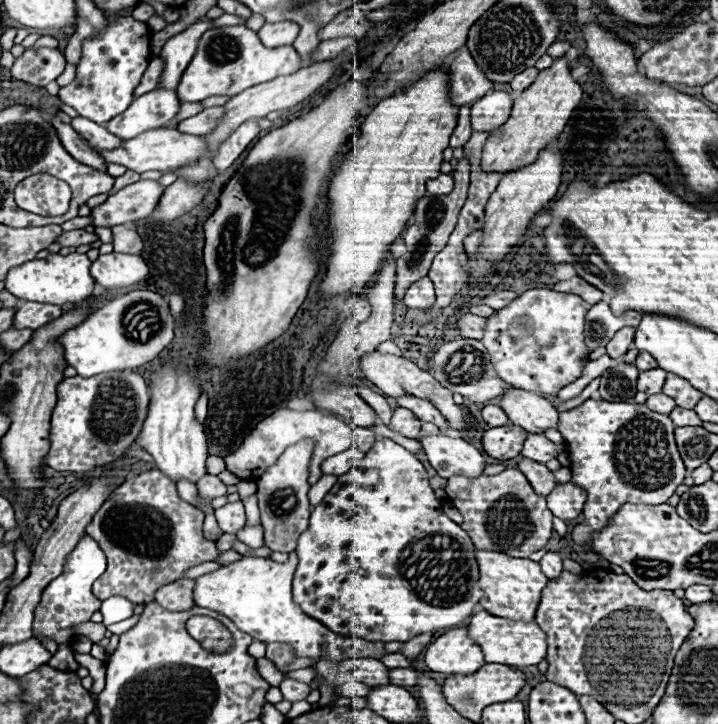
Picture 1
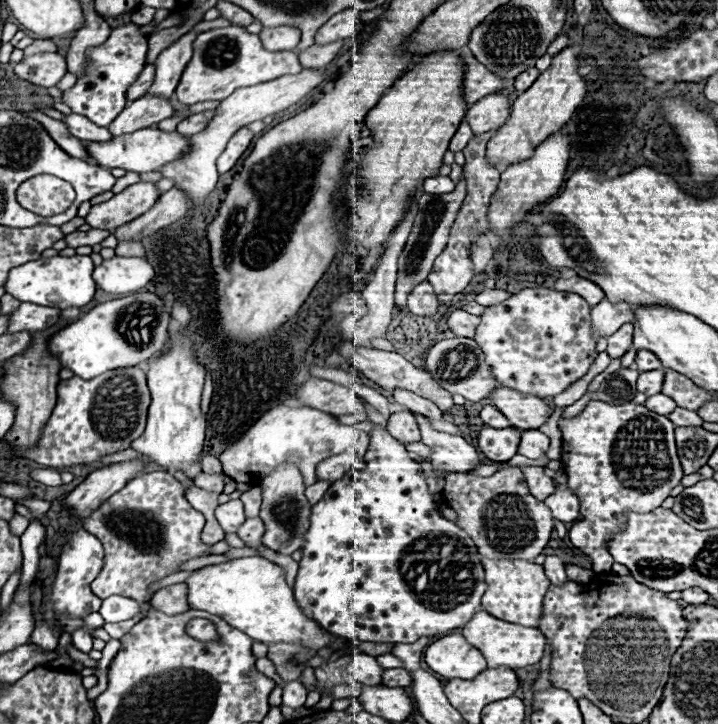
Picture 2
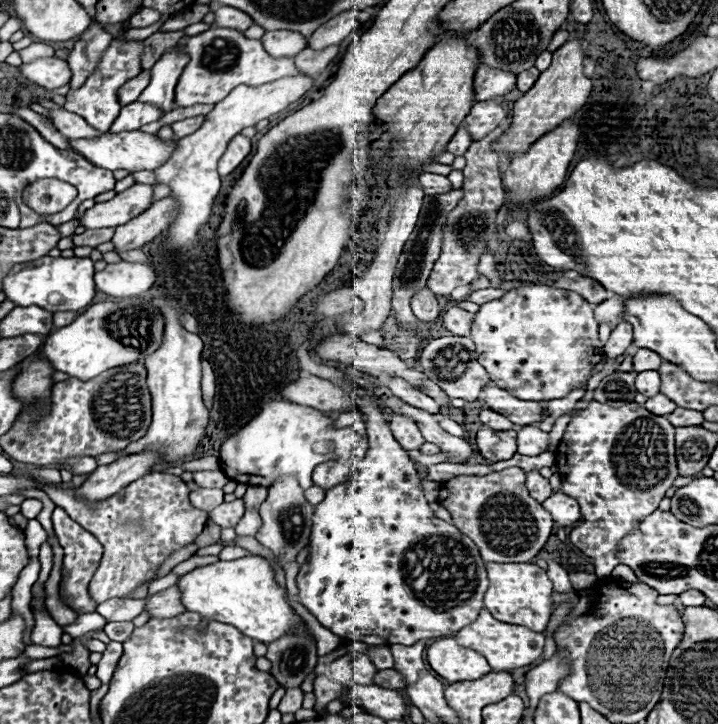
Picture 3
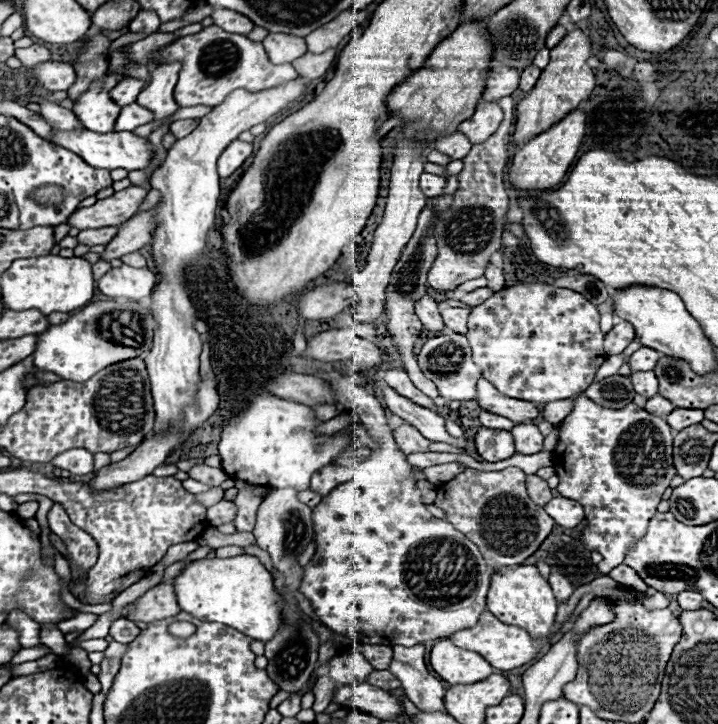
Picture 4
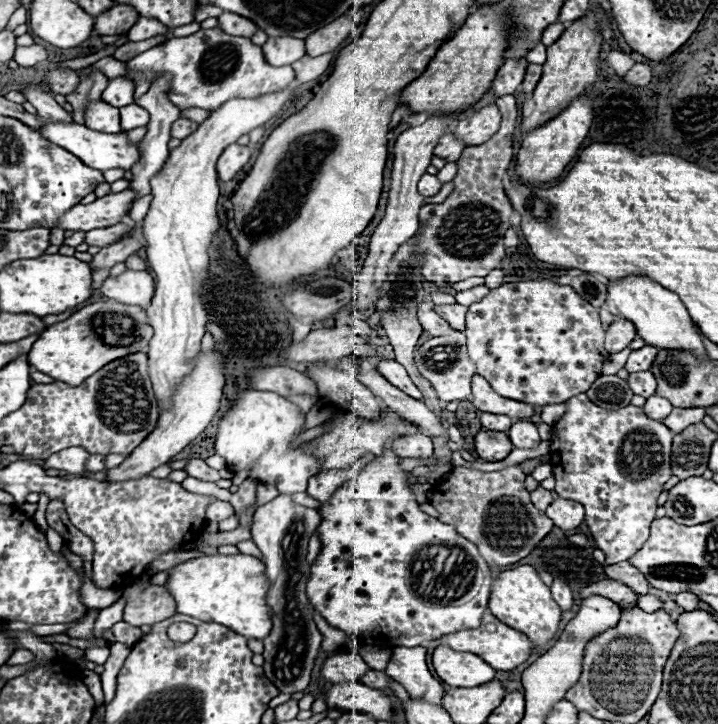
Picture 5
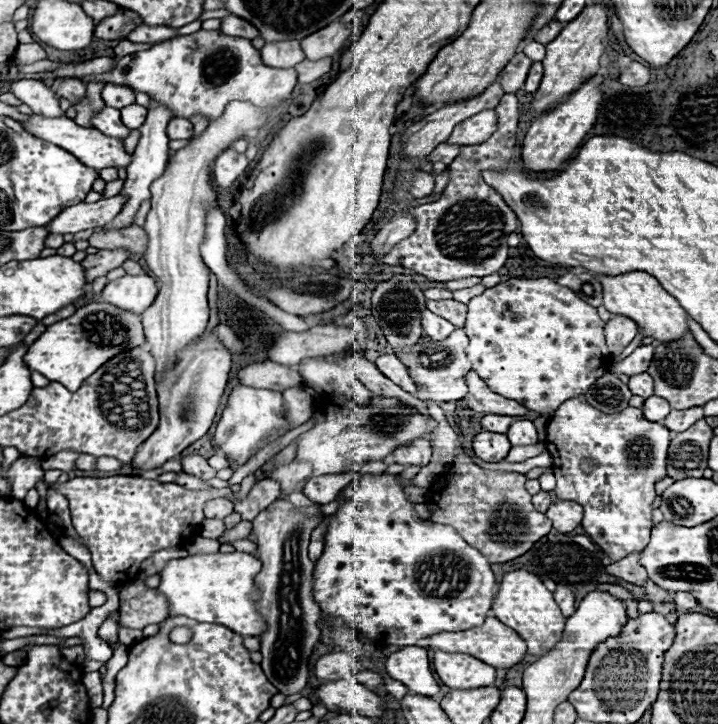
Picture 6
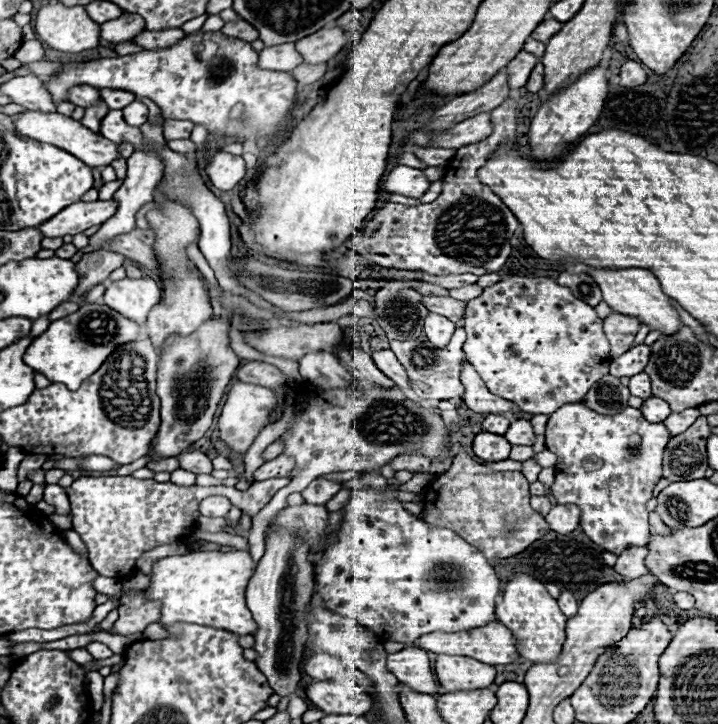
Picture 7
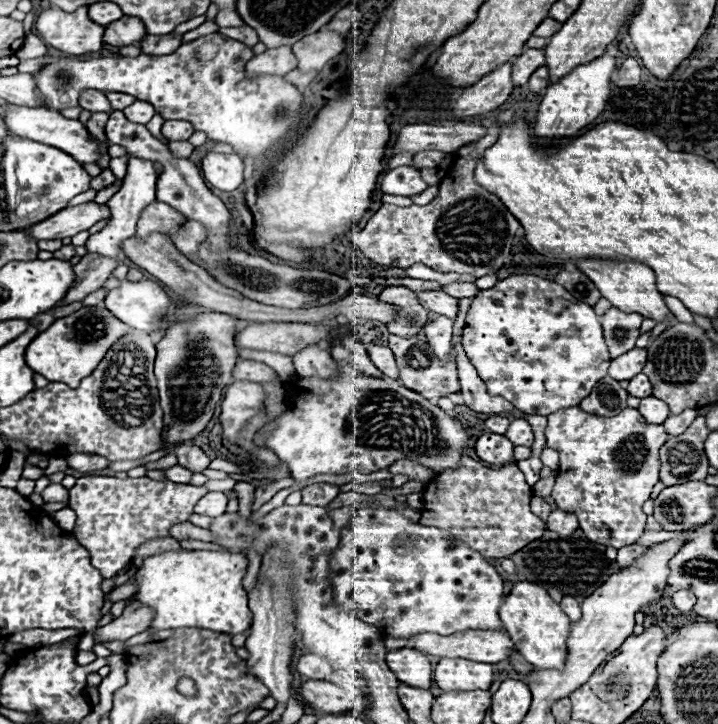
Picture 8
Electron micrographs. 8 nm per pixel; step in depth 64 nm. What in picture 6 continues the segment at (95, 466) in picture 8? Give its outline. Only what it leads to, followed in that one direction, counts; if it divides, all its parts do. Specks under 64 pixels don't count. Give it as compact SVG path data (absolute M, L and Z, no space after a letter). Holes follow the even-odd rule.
M110 456L96 458L96 470L108 472L108 470L118 470L118 468L120 468L120 462L116 458L110 458Z

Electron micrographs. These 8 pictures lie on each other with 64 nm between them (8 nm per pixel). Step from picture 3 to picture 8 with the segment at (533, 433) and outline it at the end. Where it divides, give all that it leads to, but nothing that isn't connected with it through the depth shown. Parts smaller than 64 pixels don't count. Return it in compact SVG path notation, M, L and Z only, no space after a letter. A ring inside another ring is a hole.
M518 418L518 420L512 420L510 426L508 426L508 432L504 434L510 442L514 442L516 446L532 446L534 442L534 434L532 434L532 428L526 420Z

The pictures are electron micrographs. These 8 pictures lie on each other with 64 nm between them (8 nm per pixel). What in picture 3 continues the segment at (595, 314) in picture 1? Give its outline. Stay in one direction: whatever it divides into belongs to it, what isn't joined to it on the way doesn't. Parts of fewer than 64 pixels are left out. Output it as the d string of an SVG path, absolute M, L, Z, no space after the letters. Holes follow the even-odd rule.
M614 296L614 298L610 298L610 300L596 306L596 320L598 322L610 322L612 328L614 328L622 320L622 312L624 312L622 298Z

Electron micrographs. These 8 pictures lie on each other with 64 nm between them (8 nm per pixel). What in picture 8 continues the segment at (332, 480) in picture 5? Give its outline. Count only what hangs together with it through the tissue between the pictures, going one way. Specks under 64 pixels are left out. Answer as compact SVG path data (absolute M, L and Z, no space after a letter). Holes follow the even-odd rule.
M312 484L302 490L302 504L308 506L328 506L340 494L340 486L336 484Z

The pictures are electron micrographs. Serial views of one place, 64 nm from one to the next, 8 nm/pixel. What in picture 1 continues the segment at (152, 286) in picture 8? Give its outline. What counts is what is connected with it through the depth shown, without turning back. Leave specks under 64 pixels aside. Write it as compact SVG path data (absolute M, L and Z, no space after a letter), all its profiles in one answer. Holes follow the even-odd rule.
M104 254L90 268L96 284L106 290L124 290L148 278L148 264L134 254Z

